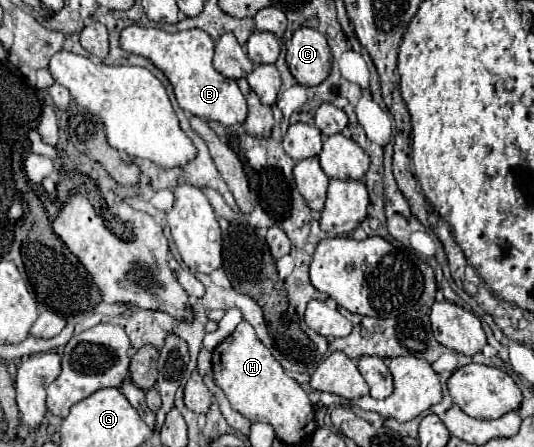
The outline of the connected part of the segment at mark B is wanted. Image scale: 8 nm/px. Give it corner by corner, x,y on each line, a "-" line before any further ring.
127,26
119,34
119,44
123,50
131,54
139,54
147,60
151,60
171,82
177,104
191,112
193,116
205,118
205,120
215,120
223,126
233,126
241,124
247,118
247,102
245,96
241,94
239,86
235,80
229,80
221,76
211,60
213,60
213,40
205,30
193,28
185,32
175,32
169,34
159,28
143,28
143,26

